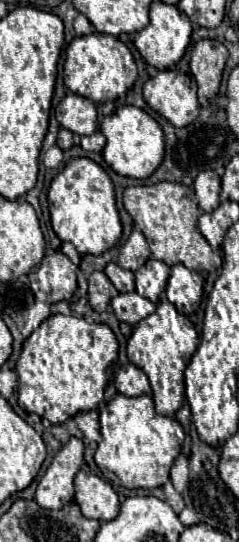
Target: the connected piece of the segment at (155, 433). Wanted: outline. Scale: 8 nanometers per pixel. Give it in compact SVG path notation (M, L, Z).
M117 394L101 408L101 436L103 442L99 442L99 448L95 452L95 462L101 470L113 472L119 478L119 486L123 488L159 488L169 480L169 470L173 466L173 460L179 456L185 432L175 418L161 416L155 412L151 396L129 398Z

